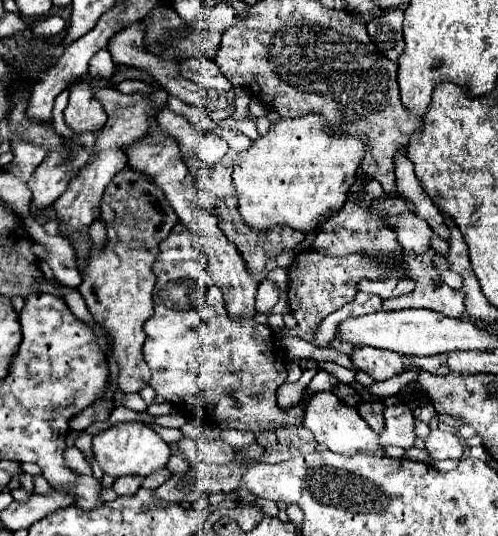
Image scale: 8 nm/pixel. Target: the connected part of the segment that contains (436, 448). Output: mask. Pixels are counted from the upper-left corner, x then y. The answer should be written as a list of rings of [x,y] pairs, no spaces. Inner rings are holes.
[[[431,429],[425,447],[433,459],[461,459],[463,455],[461,441],[451,431],[443,429]]]

